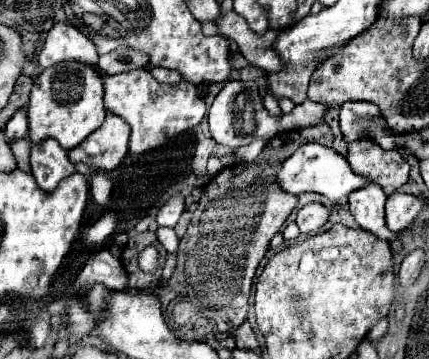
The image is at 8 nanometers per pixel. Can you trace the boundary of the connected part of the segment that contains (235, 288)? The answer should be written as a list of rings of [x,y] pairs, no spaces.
[[[318,122],[300,132],[290,132],[290,144],[284,142],[278,148],[264,148],[258,160],[228,166],[202,188],[198,208],[178,246],[178,264],[166,286],[162,282],[156,290],[162,308],[168,308],[172,302],[190,302],[198,308],[220,310],[222,304],[228,318],[242,312],[248,316],[248,296],[254,272],[270,248],[272,236],[282,230],[298,200],[280,190],[276,184],[276,170],[292,150],[308,142],[332,146],[330,126]]]

